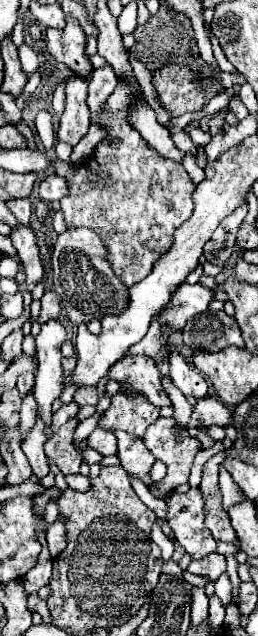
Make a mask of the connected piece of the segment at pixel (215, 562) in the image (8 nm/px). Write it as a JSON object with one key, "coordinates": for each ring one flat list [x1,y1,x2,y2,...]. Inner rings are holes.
{"coordinates":[[211,553,211,555,207,555,205,559,199,559,199,561,193,559,193,561,189,563,187,571,189,571,189,573,195,573,195,575,205,575,205,577,209,577,211,581,217,581,217,577,225,571,225,567,227,567,225,557,219,555,219,553]]}

